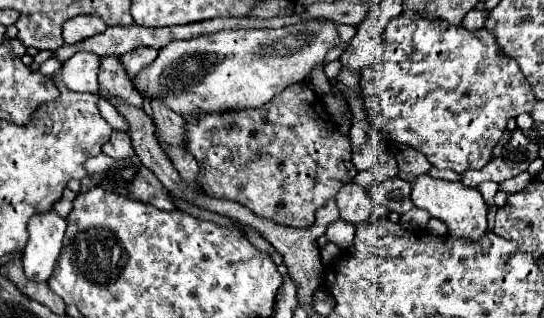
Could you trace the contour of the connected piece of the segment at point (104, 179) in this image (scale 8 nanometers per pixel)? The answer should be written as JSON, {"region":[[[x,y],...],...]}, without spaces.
{"region":[[[99,154],[95,158],[89,158],[85,162],[85,170],[89,172],[91,180],[93,180],[93,186],[103,186],[105,190],[111,190],[111,192],[119,192],[123,196],[129,196],[133,200],[139,200],[139,202],[145,202],[145,204],[153,204],[157,206],[159,210],[167,210],[167,212],[173,212],[177,210],[177,204],[173,202],[169,190],[157,180],[157,176],[153,176],[153,172],[149,172],[149,168],[145,168],[141,164],[141,160],[137,156],[133,158],[127,158],[127,160],[115,160],[111,156],[105,156],[105,154]]]}

